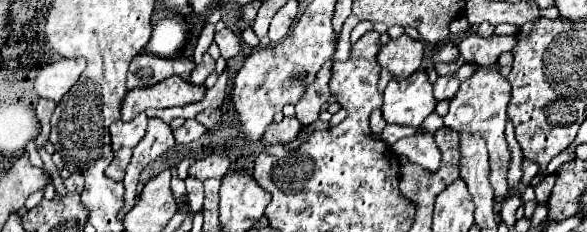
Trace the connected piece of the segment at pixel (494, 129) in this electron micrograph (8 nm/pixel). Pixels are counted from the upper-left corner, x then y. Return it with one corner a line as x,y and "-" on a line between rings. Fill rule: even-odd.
477,68
471,78
461,82
457,96
451,100
449,114
445,116
445,126
449,126
457,132
481,132
481,136
485,138
487,150
489,150
489,164
491,164
489,180
495,188
497,202
503,202
509,194
507,168
509,168
511,154
509,154
507,142
505,142
505,122
507,122
509,100
511,100
511,88
509,88
509,82
499,74
499,70

